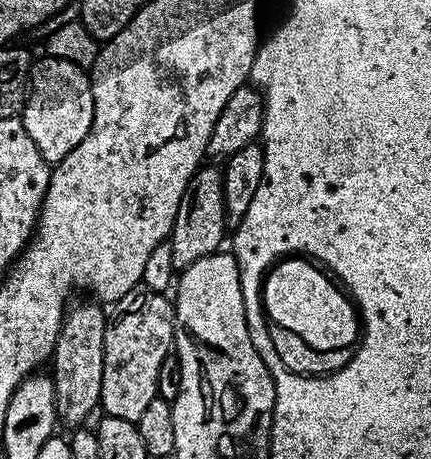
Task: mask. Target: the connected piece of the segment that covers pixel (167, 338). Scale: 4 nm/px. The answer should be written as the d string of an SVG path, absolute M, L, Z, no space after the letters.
M138 288L123 296L112 307L105 324L105 347L103 348L103 388L100 409L110 418L135 422L147 404L159 397L157 381L159 368L170 357L173 350L173 302L168 293L155 294Z

